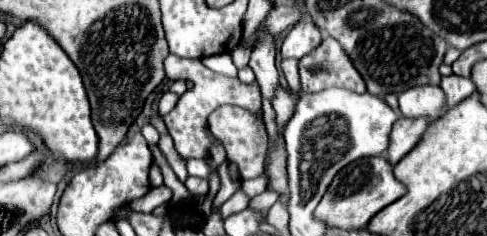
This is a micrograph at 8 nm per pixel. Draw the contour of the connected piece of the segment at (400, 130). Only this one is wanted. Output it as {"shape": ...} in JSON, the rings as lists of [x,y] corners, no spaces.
{"shape":[[[398,118],[392,132],[390,132],[390,146],[388,146],[388,162],[396,164],[404,158],[424,136],[432,120],[428,118]]]}

